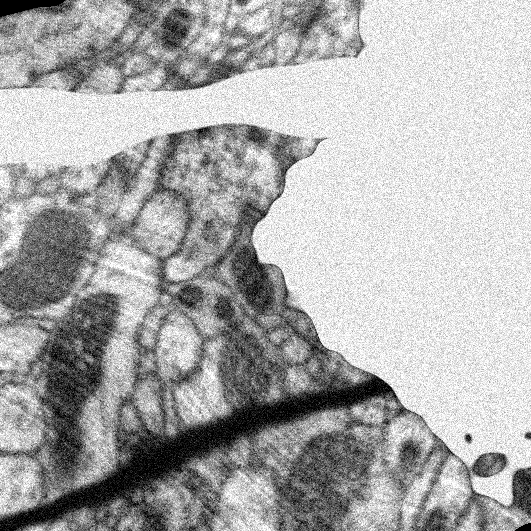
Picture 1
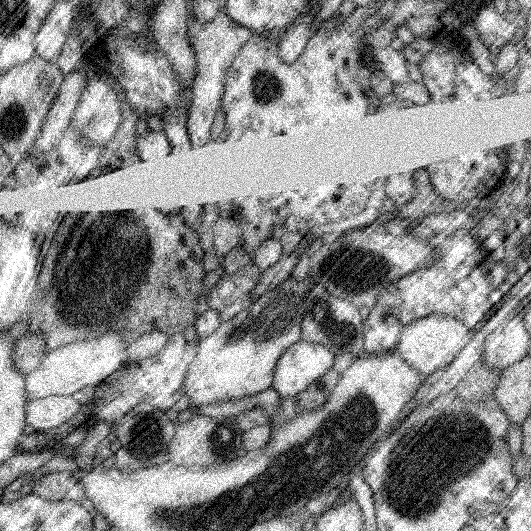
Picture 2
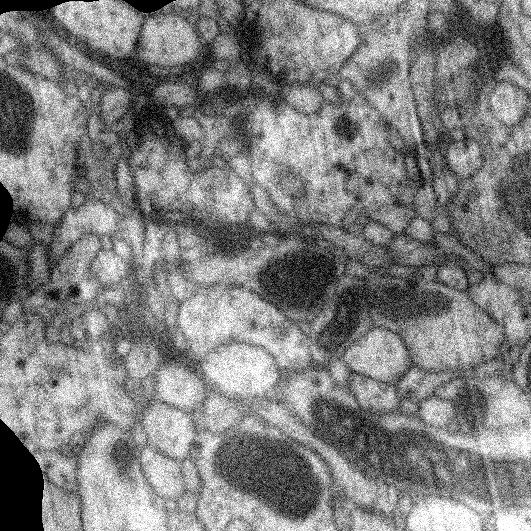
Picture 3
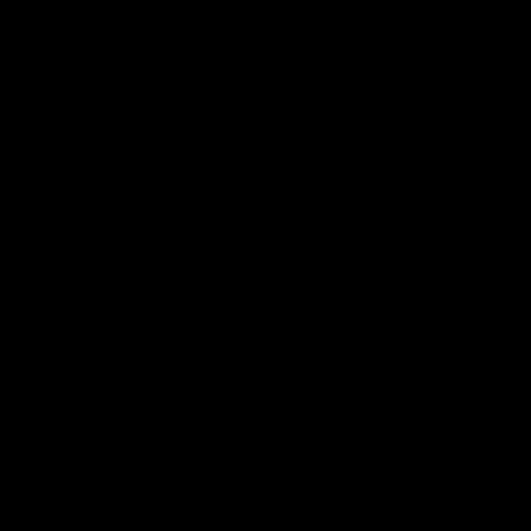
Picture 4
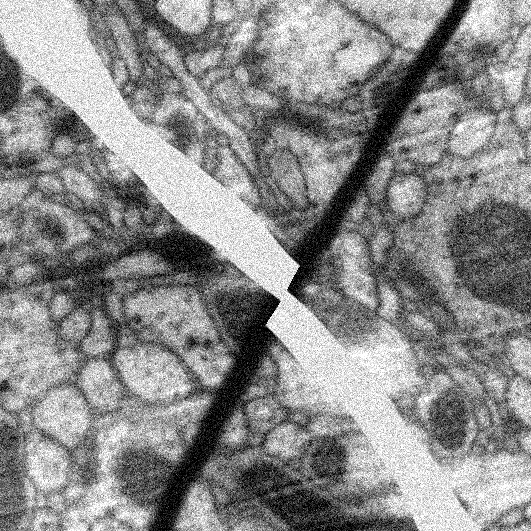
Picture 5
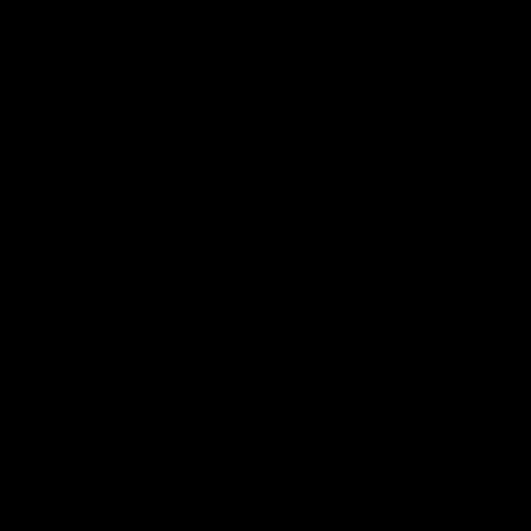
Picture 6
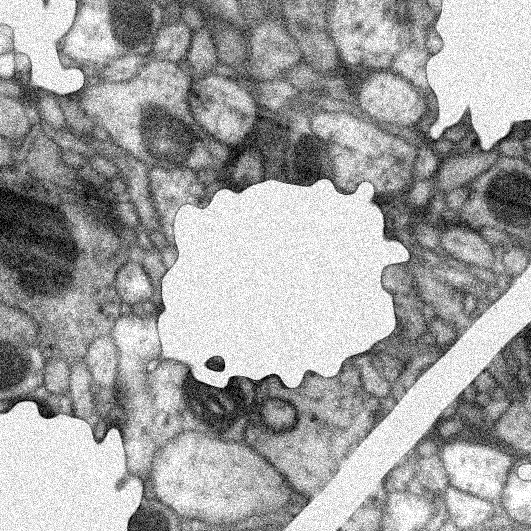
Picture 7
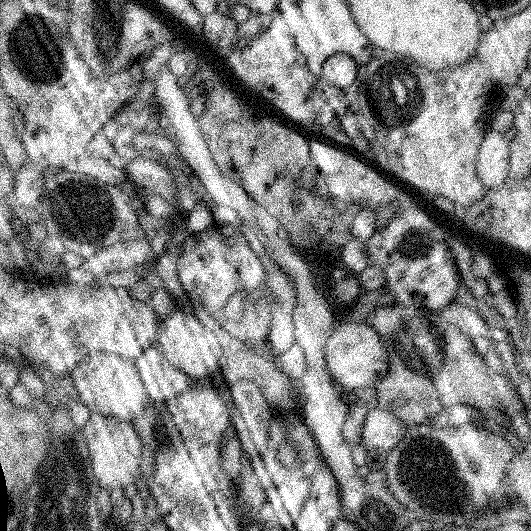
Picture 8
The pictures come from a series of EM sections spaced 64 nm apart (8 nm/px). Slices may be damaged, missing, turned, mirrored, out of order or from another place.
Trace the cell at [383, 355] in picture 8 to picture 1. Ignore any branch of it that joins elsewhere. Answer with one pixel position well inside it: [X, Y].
[181, 344]

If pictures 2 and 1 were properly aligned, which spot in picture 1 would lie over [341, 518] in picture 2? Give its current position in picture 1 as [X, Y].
[16, 345]

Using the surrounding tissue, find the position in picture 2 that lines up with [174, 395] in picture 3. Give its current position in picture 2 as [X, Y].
[504, 356]

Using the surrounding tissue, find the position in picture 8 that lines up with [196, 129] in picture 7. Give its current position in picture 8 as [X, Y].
[383, 340]

